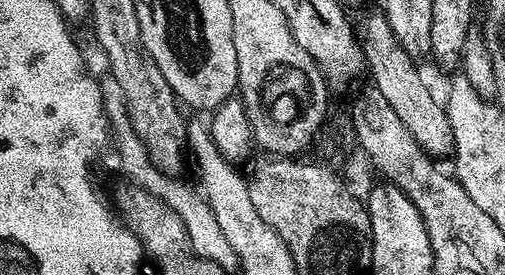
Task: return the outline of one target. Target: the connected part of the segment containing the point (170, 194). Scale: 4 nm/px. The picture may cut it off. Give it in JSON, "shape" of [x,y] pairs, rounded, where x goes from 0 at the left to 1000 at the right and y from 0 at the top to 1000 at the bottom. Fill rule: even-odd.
{"shape":[[[248,436],[232,473],[232,553],[240,567],[240,604],[257,633],[261,658],[295,695],[309,720],[321,720],[327,738],[347,767],[362,800],[362,815],[374,847],[374,887],[388,920],[400,931],[428,927],[430,880],[440,876],[434,815],[428,807],[428,785],[408,724],[388,691],[380,691],[366,662],[356,662],[350,640],[337,640],[329,622],[315,615],[303,582],[285,516],[269,480],[263,476],[263,447]]]}

